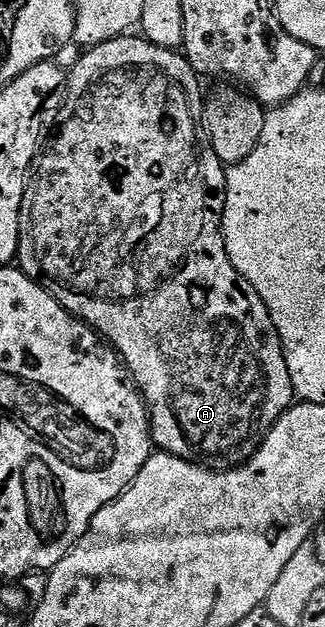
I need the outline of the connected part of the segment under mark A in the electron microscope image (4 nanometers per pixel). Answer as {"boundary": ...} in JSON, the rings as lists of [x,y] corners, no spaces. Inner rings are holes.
{"boundary":[[[141,36],[114,38],[111,42],[89,47],[83,54],[86,55],[73,63],[68,74],[64,107],[66,123],[55,136],[54,143],[39,153],[26,180],[18,221],[17,265],[30,279],[41,284],[68,313],[97,330],[117,350],[142,393],[150,415],[150,437],[161,453],[210,468],[243,465],[260,449],[267,432],[290,409],[296,395],[292,376],[288,376],[282,341],[264,300],[260,300],[260,292],[256,292],[256,288],[232,268],[232,260],[228,260],[222,235],[227,167],[214,154],[200,129],[204,118],[204,93],[198,83],[201,82],[200,76],[178,50],[165,50]]]}

